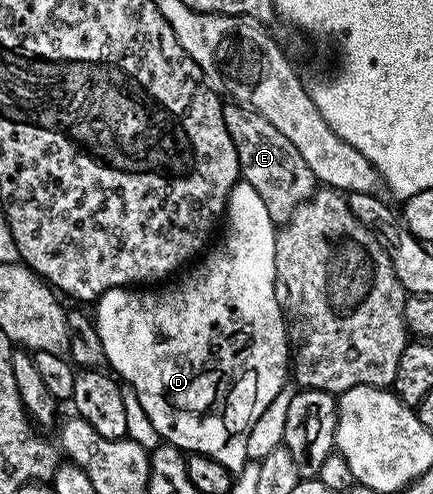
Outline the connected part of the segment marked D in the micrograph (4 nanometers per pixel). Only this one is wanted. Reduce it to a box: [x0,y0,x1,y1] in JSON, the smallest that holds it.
[93,178,289,474]

